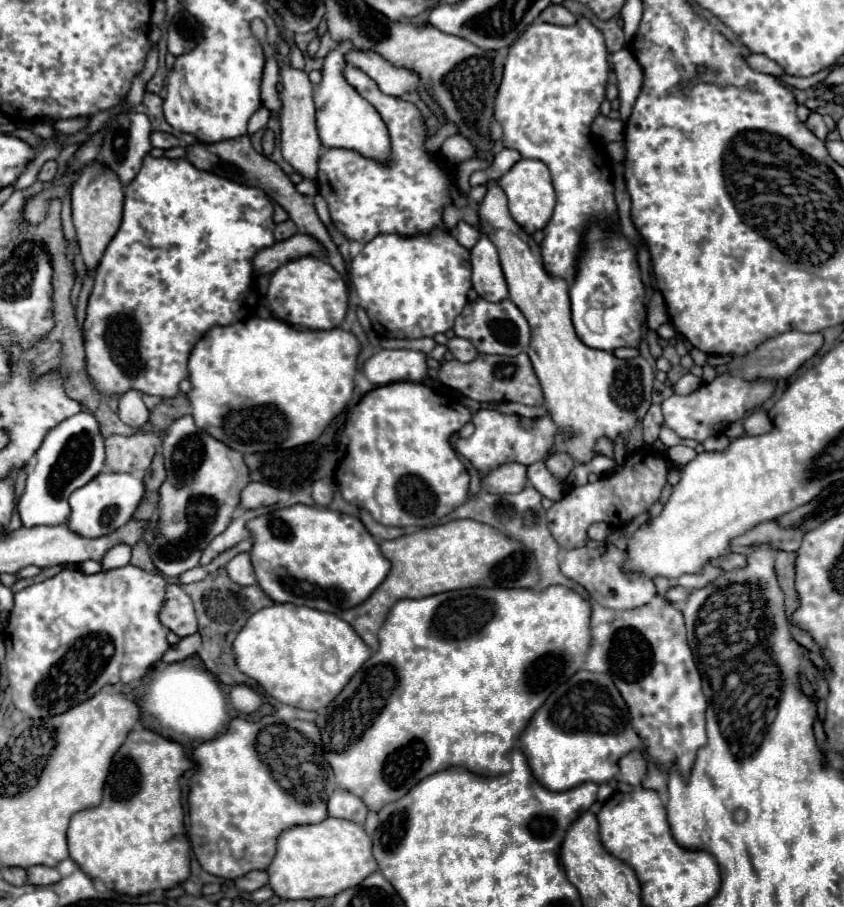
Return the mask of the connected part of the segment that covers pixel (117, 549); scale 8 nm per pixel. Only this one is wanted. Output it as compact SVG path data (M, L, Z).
M114 544L100 560L102 570L114 570L114 568L122 568L130 564L130 550L128 544Z

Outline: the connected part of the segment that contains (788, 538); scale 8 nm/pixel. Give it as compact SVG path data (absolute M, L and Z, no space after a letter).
M770 520L770 522L762 522L758 526L754 526L746 534L734 538L730 544L730 552L748 554L748 552L752 552L752 548L756 548L760 544L768 544L772 548L794 552L800 548L802 536L804 534L800 532L800 528L780 528L780 524L776 524L776 520Z

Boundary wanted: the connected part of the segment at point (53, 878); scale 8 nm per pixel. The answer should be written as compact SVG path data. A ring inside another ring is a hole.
M32 866L28 868L28 882L34 886L50 886L60 882L60 872L56 868L48 868L48 866Z

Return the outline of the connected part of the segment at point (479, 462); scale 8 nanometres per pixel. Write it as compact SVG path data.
M478 410L472 418L472 424L474 424L474 434L468 438L458 438L454 448L472 464L472 468L478 472L480 478L484 478L488 472L508 462L520 462L524 466L530 466L538 460L544 460L548 450L552 448L556 432L556 426L548 416L538 418L534 428L524 430L520 426L520 416L504 416L498 414L496 410Z

